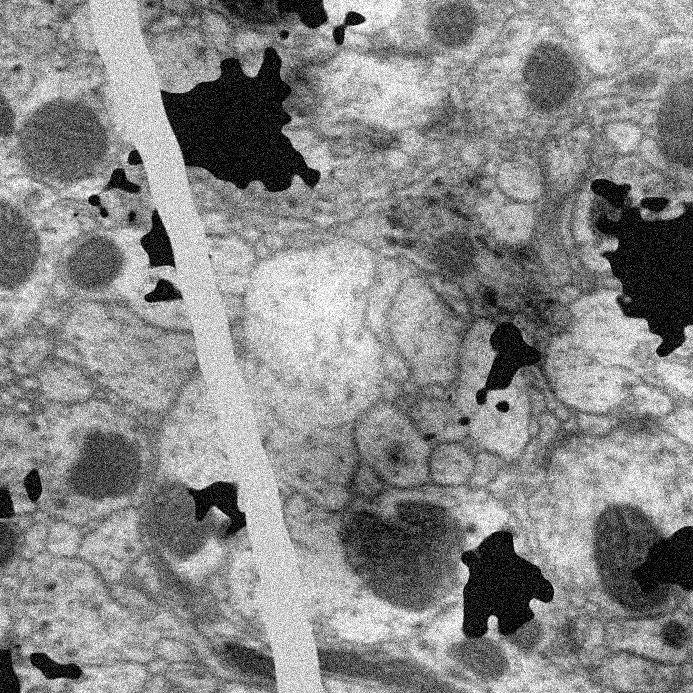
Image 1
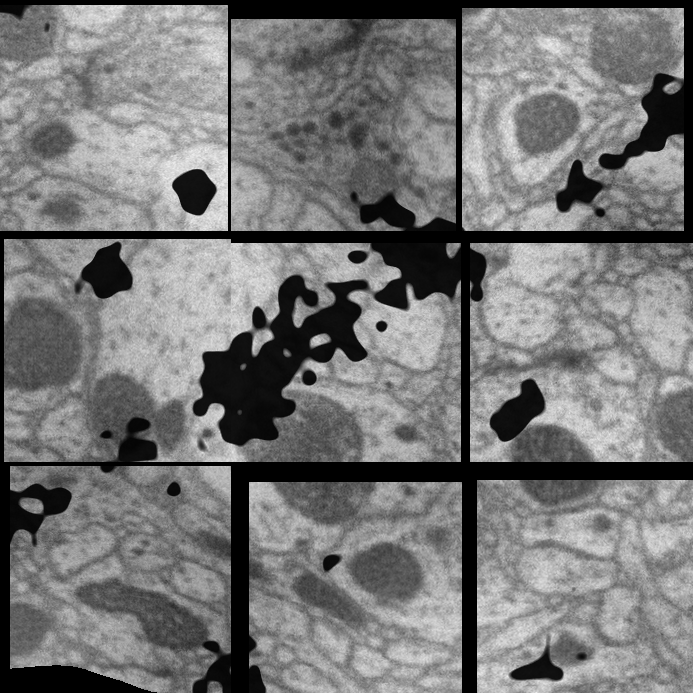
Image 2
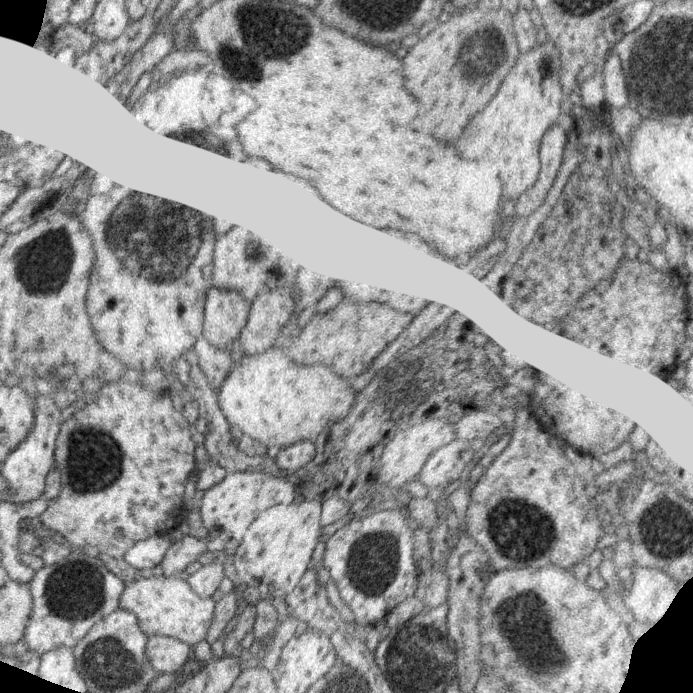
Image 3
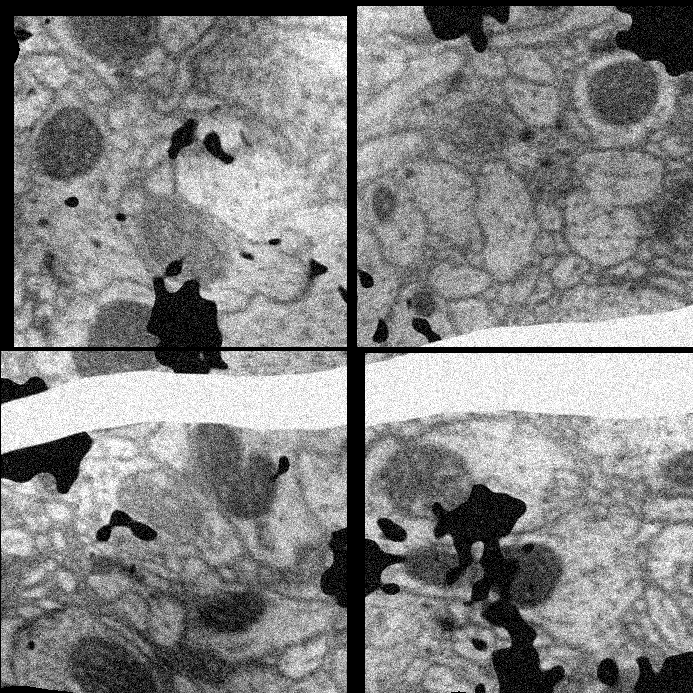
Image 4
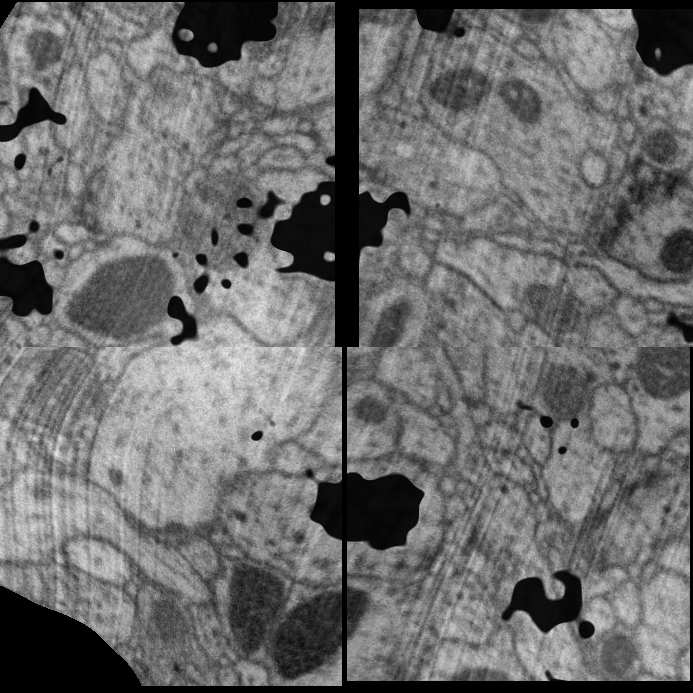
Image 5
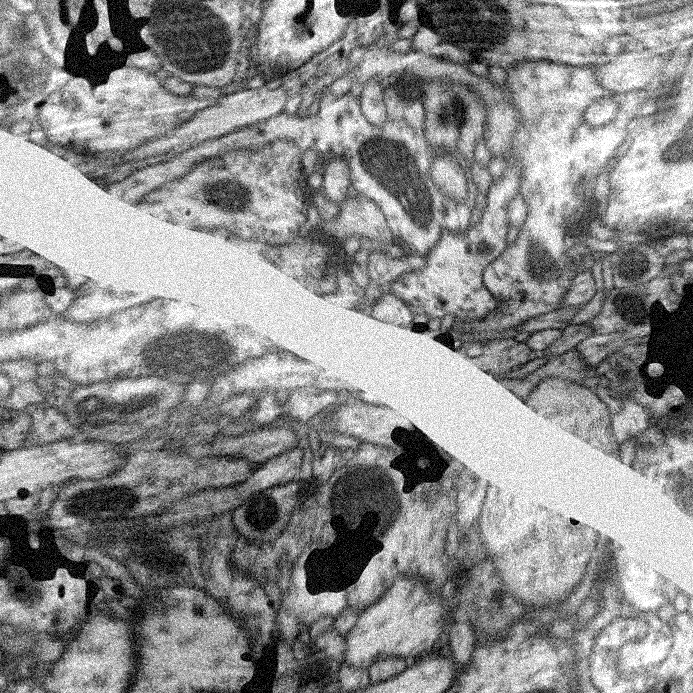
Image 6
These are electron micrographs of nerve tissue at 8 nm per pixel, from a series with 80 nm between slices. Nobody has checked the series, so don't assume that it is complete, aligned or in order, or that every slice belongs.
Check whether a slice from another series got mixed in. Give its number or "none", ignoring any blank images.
6

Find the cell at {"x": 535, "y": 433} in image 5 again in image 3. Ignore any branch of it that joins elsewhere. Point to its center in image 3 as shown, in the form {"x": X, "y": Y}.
{"x": 294, "y": 457}

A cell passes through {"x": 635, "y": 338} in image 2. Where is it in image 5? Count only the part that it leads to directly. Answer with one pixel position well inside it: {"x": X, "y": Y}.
{"x": 663, "y": 633}

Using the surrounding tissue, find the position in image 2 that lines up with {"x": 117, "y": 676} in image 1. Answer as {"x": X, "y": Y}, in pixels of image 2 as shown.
{"x": 89, "y": 542}

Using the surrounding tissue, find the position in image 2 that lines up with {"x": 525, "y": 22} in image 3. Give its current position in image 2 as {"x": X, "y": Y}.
{"x": 20, "y": 175}

